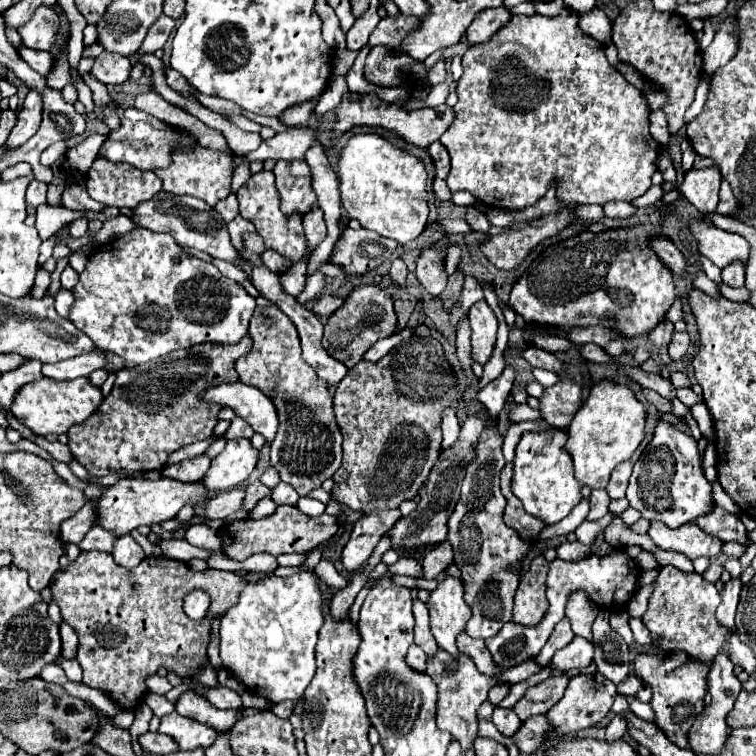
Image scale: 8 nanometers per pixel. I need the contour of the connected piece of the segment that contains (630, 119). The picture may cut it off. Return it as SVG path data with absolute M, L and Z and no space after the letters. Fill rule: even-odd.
M563 11L559 17L543 17L543 15L515 15L509 25L505 25L501 31L497 31L487 43L471 45L467 53L463 55L463 77L457 81L457 93L459 101L455 105L455 121L451 127L441 135L441 143L447 147L451 155L451 171L447 177L447 185L451 191L469 191L477 197L477 201L485 203L487 207L499 207L499 209L523 209L539 201L551 187L551 183L557 183L557 197L565 203L597 203L603 205L607 201L633 201L639 195L643 195L651 187L651 175L657 171L657 157L661 151L661 145L651 137L649 133L649 117L651 109L647 103L647 97L631 85L615 67L609 65L605 57L605 47L595 41L593 37L585 35L579 25L579 15L575 11ZM507 73L513 73L517 77L527 77L531 81L529 87L507 87L497 83L499 77L505 77ZM495 165L501 165L501 173L495 171Z

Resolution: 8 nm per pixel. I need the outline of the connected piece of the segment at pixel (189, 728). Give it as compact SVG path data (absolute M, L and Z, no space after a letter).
M177 711L161 717L159 733L171 735L179 743L181 751L197 749L197 747L209 747L215 743L217 735L219 735L217 729L213 729L205 723L193 721L189 717L181 717Z

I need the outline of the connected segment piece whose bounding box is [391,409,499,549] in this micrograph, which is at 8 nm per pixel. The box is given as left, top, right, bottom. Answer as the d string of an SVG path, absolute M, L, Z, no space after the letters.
M485 409L485 417L481 413L467 417L465 423L461 425L461 435L459 435L457 443L453 447L441 451L437 463L433 465L433 471L429 473L425 487L419 491L417 509L411 515L401 517L395 523L395 527L391 529L391 545L395 549L397 549L397 543L401 543L401 547L423 547L425 543L437 545L447 539L447 521L449 521L449 515L453 513L453 507L457 505L457 501L461 497L461 483L465 479L467 465L475 459L475 445L489 423L497 425L499 417L493 417L487 409Z

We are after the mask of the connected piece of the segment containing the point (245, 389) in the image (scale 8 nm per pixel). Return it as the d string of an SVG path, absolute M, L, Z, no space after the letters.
M223 383L219 387L211 387L207 393L201 393L201 399L235 409L235 413L255 429L255 433L261 433L267 441L275 439L279 427L277 407L257 387L245 383Z

